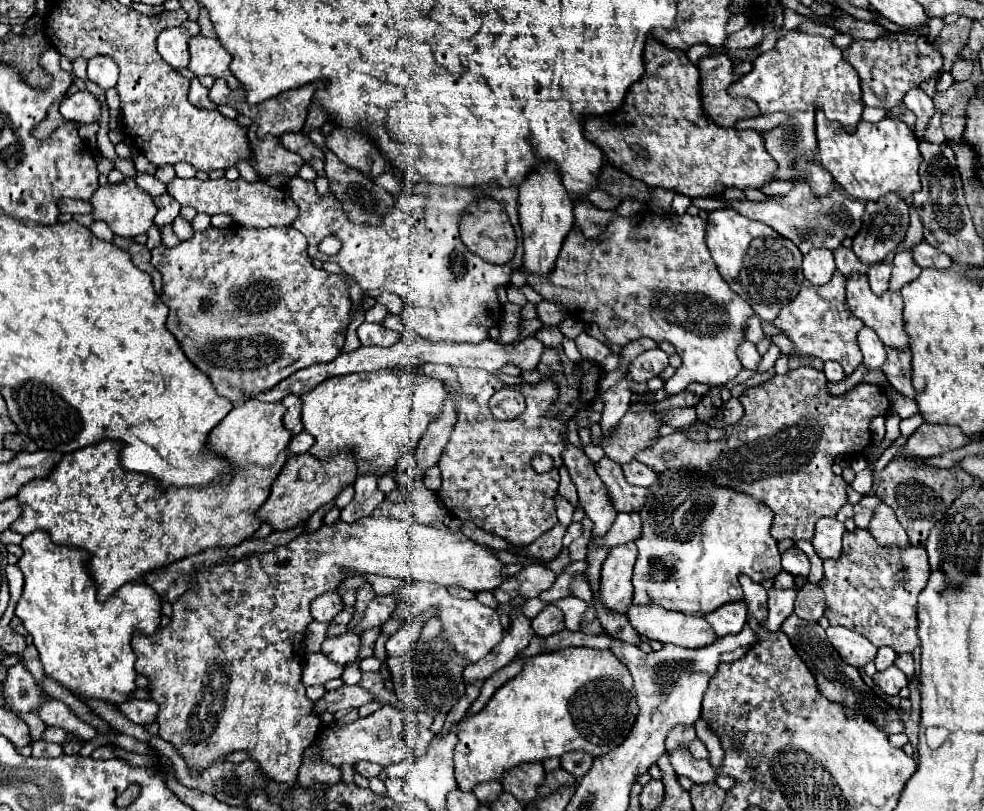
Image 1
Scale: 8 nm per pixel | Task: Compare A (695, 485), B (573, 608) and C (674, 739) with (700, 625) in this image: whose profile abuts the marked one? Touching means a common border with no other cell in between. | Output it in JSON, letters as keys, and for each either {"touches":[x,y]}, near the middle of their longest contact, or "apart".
{"A":{"touches":[667,609]},"B":"apart","C":"apart"}

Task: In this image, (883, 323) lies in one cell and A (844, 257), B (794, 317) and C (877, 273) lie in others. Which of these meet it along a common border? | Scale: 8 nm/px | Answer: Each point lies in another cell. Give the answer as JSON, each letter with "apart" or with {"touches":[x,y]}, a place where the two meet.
{"A":{"touches":[857,270]},"B":{"touches":[849,307]},"C":{"touches":[871,288]}}

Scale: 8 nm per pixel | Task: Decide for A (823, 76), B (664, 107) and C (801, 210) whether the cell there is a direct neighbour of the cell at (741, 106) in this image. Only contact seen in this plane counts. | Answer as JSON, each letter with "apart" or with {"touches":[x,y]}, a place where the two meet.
{"A":{"touches":[741,98]},"B":{"touches":[703,108]},"C":"apart"}

